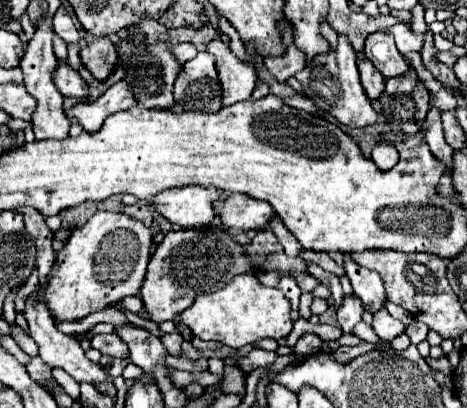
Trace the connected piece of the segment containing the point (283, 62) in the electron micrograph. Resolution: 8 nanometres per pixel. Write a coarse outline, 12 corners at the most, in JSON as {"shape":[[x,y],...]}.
{"shape":[[279,25],[287,47],[283,57],[263,59],[265,67],[287,83],[305,67],[305,55],[293,43],[293,27]]}

